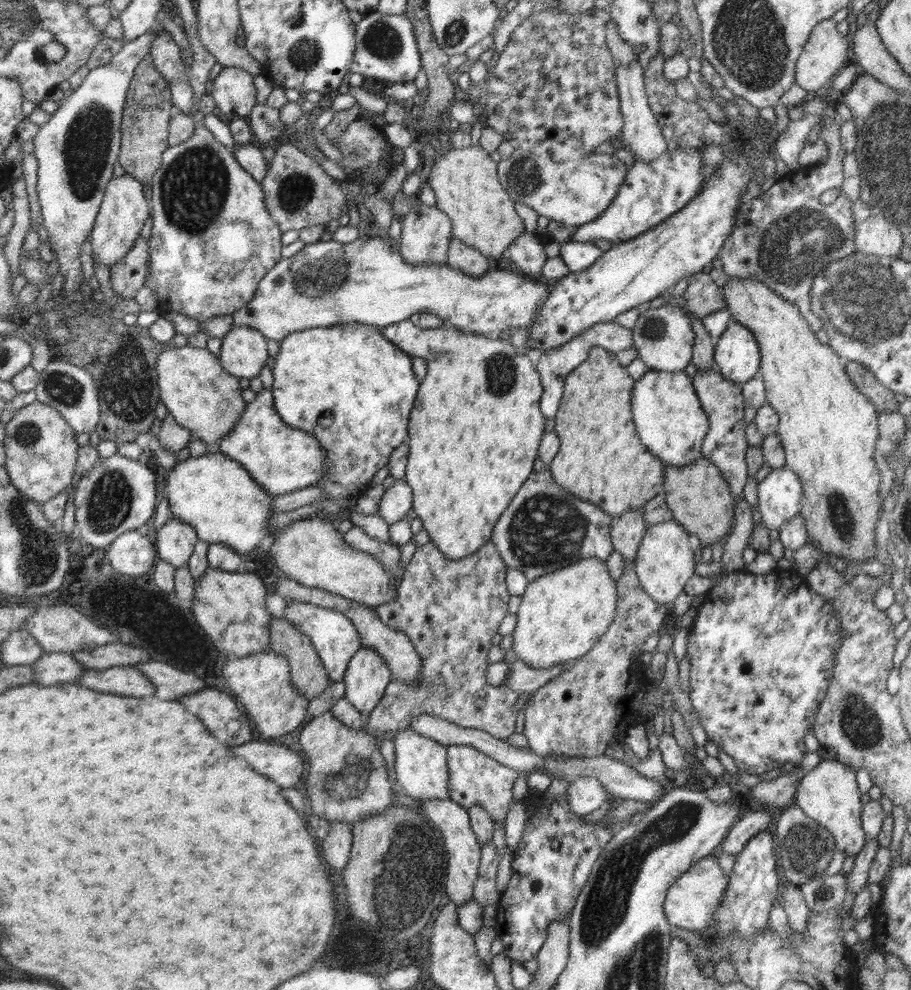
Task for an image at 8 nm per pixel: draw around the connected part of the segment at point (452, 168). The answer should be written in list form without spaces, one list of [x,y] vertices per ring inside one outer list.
[[[479,145],[470,148],[448,149],[446,154],[432,164],[426,182],[435,194],[436,204],[448,217],[452,234],[473,246],[486,258],[500,258],[508,246],[525,233],[523,220],[514,209],[514,201],[498,180],[496,162]]]

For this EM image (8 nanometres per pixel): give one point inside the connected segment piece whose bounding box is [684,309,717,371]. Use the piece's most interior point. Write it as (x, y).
(703, 349)

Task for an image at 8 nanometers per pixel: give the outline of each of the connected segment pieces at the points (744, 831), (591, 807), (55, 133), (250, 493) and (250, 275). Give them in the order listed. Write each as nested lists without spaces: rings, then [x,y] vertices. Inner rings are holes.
[[[758,810],[746,812],[742,818],[731,826],[728,836],[722,843],[723,853],[736,856],[742,852],[744,846],[761,830],[770,826],[771,814],[768,811]]]
[[[593,776],[576,777],[570,781],[566,796],[571,811],[579,817],[598,810],[611,798],[604,785]]]
[[[157,25],[146,34],[122,43],[110,62],[93,68],[82,85],[65,96],[60,108],[40,126],[32,140],[38,161],[36,196],[41,206],[41,224],[48,231],[51,250],[58,258],[65,280],[62,292],[69,302],[73,302],[74,294],[80,290],[80,252],[84,241],[94,228],[105,186],[115,176],[112,171],[119,161],[120,122],[130,81],[160,31],[165,30]]]
[[[214,450],[198,458],[188,457],[180,463],[175,463],[169,471],[165,490],[171,513],[178,520],[193,526],[200,540],[222,543],[244,557],[254,548],[259,548],[260,542],[269,535],[268,520],[273,514],[273,496],[264,491],[240,463]]]
[[[196,123],[196,132],[190,136],[189,140],[186,140],[182,144],[178,144],[174,147],[169,147],[164,154],[162,154],[162,164],[160,169],[155,172],[152,177],[152,197],[151,197],[151,207],[152,207],[152,234],[148,240],[148,250],[149,250],[149,262],[151,264],[150,280],[148,282],[149,287],[155,292],[157,299],[159,300],[159,305],[157,306],[157,311],[160,313],[168,313],[172,310],[174,312],[180,312],[180,314],[185,314],[190,318],[196,318],[198,321],[205,321],[209,318],[215,316],[222,316],[227,314],[234,314],[239,308],[246,306],[254,296],[256,289],[258,288],[259,282],[264,278],[264,275],[276,266],[276,263],[280,261],[281,258],[281,248],[282,241],[280,237],[282,236],[282,231],[276,221],[272,219],[270,213],[268,213],[267,208],[264,204],[264,191],[261,183],[259,183],[246,169],[242,168],[240,164],[236,161],[234,154],[231,150],[228,150],[226,146],[223,146],[212,132],[209,132],[202,123]],[[218,222],[246,222],[250,224],[250,238],[256,240],[252,242],[252,254],[244,260],[238,260],[238,262],[228,262],[224,260],[220,254],[216,253],[214,250],[214,240],[218,233]]]

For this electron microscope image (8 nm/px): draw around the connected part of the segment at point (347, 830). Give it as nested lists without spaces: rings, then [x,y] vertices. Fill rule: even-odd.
[[[342,821],[330,822],[328,836],[324,838],[322,848],[328,864],[332,864],[336,870],[343,872],[350,858],[352,838],[351,825]]]

